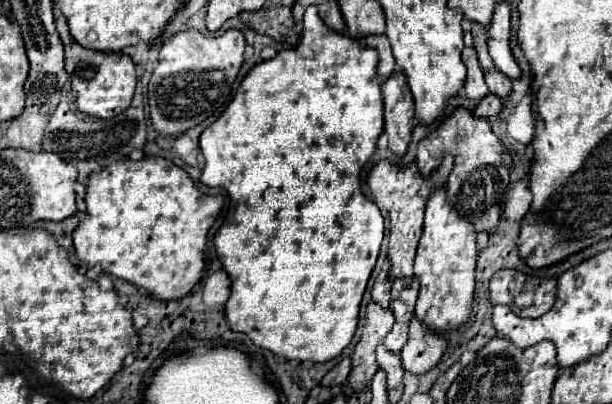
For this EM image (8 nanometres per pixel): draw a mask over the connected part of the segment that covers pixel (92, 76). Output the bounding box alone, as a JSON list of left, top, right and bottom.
[56,16,138,120]

